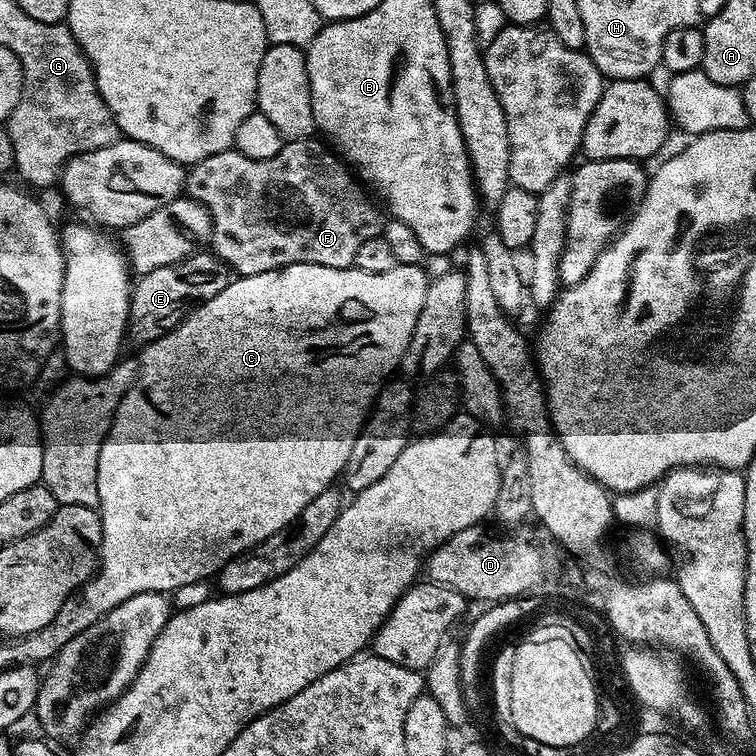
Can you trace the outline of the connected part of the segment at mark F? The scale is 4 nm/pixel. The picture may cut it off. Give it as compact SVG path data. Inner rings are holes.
M316 138L289 140L285 143L282 150L278 150L278 154L274 154L274 158L251 160L243 156L241 152L229 150L227 152L219 152L218 154L210 154L210 158L200 160L197 164L193 164L187 169L187 195L191 199L197 200L208 211L212 219L211 251L215 252L218 259L223 260L232 269L233 273L239 274L241 277L253 276L254 274L269 272L275 268L285 268L291 264L313 264L314 266L330 266L331 268L350 268L356 263L356 255L360 247L366 242L370 242L370 238L381 235L386 223L385 217L380 217L381 209L379 207L376 209L372 205L373 197L371 195L368 197L363 192L365 189L362 187L361 181L353 175L349 165L335 151L329 150L327 147L325 148L316 141Z

